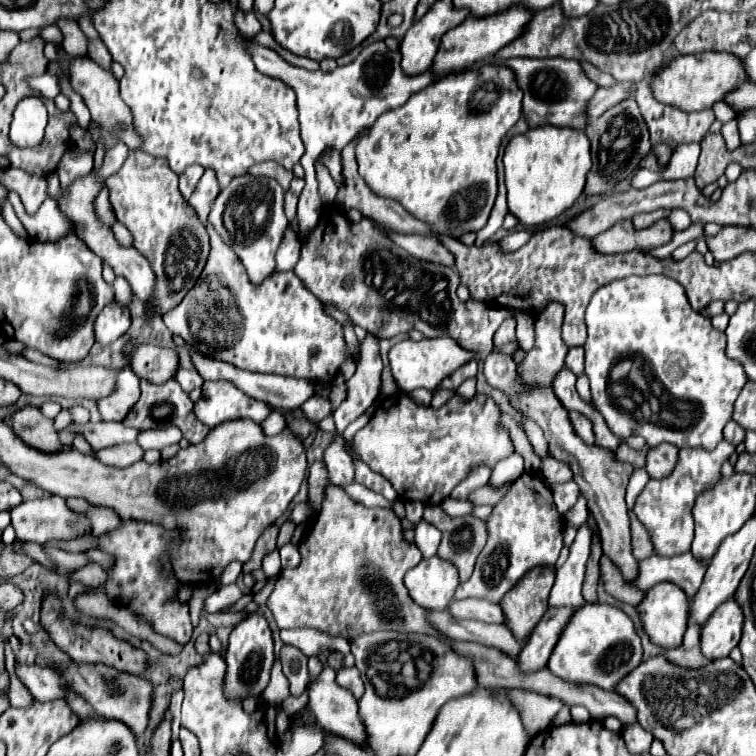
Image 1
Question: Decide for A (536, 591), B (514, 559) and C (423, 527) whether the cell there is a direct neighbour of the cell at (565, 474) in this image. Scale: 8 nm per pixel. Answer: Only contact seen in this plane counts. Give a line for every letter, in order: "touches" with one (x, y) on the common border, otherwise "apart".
A: apart
B: touches (543, 479)
C: apart

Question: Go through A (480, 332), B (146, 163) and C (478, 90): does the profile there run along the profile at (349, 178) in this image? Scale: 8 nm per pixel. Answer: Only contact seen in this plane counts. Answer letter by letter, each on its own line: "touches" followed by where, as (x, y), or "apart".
A: touches (339, 209)
B: apart
C: touches (387, 197)

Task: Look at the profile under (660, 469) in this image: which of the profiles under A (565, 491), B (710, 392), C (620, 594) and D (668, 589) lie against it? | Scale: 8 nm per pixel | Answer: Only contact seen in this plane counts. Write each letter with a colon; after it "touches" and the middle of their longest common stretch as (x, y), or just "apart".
A: apart
B: touches (666, 443)
C: apart
D: apart

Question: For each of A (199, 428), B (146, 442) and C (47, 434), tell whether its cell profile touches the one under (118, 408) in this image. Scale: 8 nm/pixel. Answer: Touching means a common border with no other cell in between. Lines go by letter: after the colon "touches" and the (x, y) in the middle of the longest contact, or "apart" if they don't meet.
A: touches (136, 402)
B: apart
C: apart

